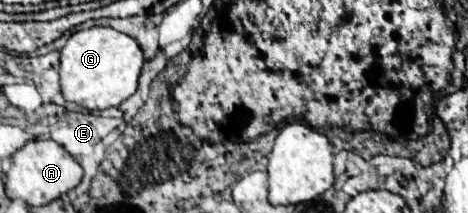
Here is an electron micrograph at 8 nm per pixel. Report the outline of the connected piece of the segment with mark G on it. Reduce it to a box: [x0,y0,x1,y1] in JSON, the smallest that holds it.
[61,26,143,110]

